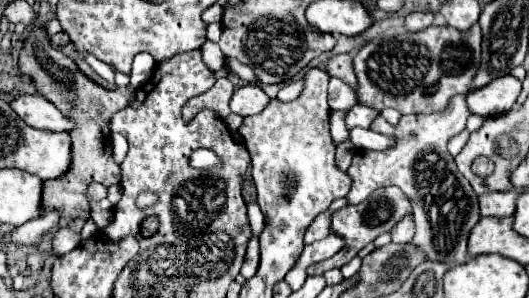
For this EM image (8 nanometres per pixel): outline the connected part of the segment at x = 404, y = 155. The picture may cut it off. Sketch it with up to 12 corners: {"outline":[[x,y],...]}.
{"outline":[[466,96],[442,112],[378,116],[384,152],[356,150],[348,204],[398,186],[414,208],[410,244],[466,264],[478,198],[446,150]]}

